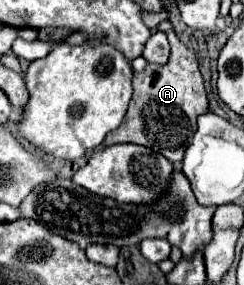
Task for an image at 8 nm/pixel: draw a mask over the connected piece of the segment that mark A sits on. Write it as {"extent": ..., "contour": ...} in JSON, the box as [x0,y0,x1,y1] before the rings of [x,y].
{"extent":[102,31,208,163],"contour":[[[168,31],[170,41],[170,59],[164,65],[146,65],[142,73],[134,73],[134,95],[126,113],[126,119],[118,129],[106,135],[102,147],[116,143],[136,143],[150,147],[162,153],[172,163],[180,163],[190,139],[196,131],[198,115],[208,111],[208,97],[204,81],[198,69],[196,55],[176,37],[174,31]]]}

